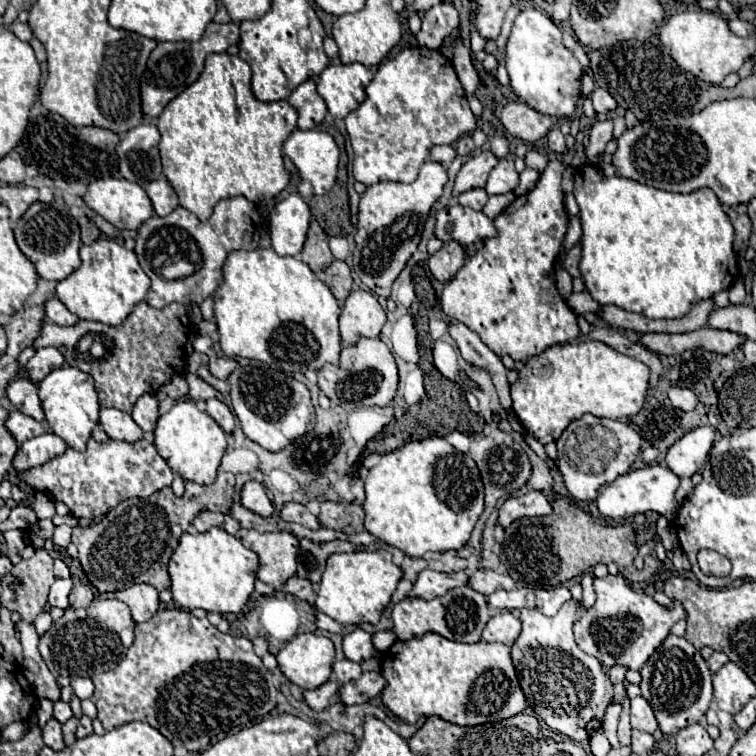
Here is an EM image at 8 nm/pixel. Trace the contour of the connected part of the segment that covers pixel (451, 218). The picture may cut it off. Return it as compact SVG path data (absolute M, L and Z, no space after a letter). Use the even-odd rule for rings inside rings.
M450 204L448 208L440 210L436 218L436 236L444 242L454 238L464 246L470 246L498 234L494 220L490 220L484 212L476 212L468 206Z

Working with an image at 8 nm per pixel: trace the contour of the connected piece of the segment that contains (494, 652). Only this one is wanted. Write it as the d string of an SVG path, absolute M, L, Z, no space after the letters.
M428 632L422 638L408 642L398 640L382 654L382 676L388 682L388 686L382 690L384 706L408 724L416 724L420 716L440 716L452 724L476 726L516 716L526 708L526 700L518 688L518 678L510 660L510 648L498 642L480 640L476 644L462 644L452 642L436 632Z

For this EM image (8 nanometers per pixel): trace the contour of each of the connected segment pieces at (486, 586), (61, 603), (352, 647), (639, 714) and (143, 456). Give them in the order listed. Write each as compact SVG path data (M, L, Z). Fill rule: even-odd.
M476 570L470 576L470 588L474 588L476 592L488 596L490 592L496 590L512 590L516 586L516 582L508 576L508 574L498 574L492 570Z
M62 578L62 580L56 580L50 588L50 594L48 594L48 604L50 606L56 606L56 608L68 608L68 594L72 590L72 580L70 578Z
M356 628L354 632L344 636L344 656L358 664L370 658L380 658L372 644L372 634L364 632L362 628Z
M636 696L632 700L630 718L632 718L632 728L636 728L636 730L652 734L658 728L658 720L654 716L654 710L652 710L652 706L642 696Z
M140 440L134 444L128 442L88 442L84 452L68 448L62 456L48 460L42 466L30 468L24 474L24 480L32 488L46 488L52 500L64 502L76 518L96 518L106 514L110 508L118 506L128 498L148 498L154 492L170 486L174 474L168 468L166 460L156 452L154 444Z

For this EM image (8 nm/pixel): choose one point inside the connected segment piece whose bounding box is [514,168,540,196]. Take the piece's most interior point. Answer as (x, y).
(528, 178)

